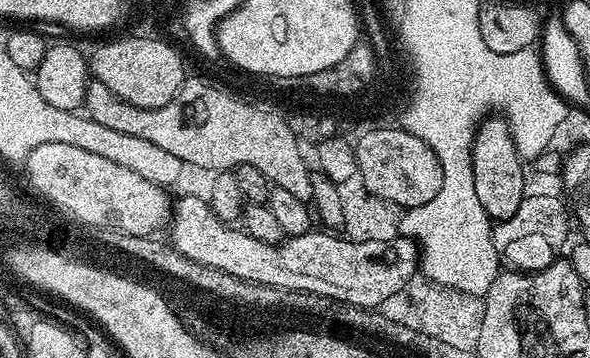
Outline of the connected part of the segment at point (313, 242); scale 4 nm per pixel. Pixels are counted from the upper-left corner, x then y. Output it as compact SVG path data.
M204 196L176 198L173 206L173 216L167 226L167 234L168 233L168 240L174 248L178 249L179 252L189 259L193 259L196 263L203 263L208 265L208 267L219 268L220 271L227 271L230 275L238 276L240 279L250 280L252 283L278 285L280 288L289 288L295 291L303 291L305 289L307 292L314 292L316 295L323 295L328 297L328 299L342 300L343 303L354 304L357 307L365 309L376 310L378 307L384 306L391 299L391 295L395 295L395 291L399 291L404 285L410 284L419 273L419 246L411 237L400 235L385 242L353 242L344 236L338 235L336 232L322 231L320 228L314 227L303 235L285 237L278 241L276 245L272 245L271 243L263 243L263 239L255 239L249 233L246 233L244 228L234 227L232 224L226 223L222 221L221 218L216 217L213 214L212 207Z

